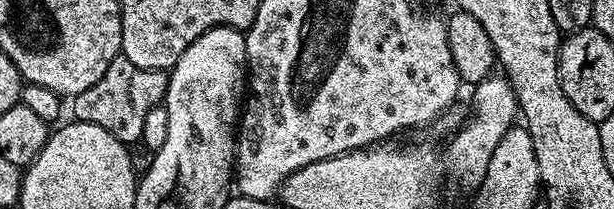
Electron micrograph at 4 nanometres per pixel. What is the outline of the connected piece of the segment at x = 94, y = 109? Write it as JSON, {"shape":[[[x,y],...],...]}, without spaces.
{"shape":[[[119,53],[115,60],[111,60],[111,64],[107,64],[107,72],[103,72],[103,76],[99,76],[99,80],[95,80],[95,84],[91,84],[87,92],[79,92],[72,99],[72,117],[78,122],[99,124],[99,128],[111,132],[111,136],[115,136],[115,140],[120,142],[140,143],[143,120],[147,120],[147,112],[151,112],[151,108],[164,103],[168,82],[169,74],[166,71],[139,68]]]}

